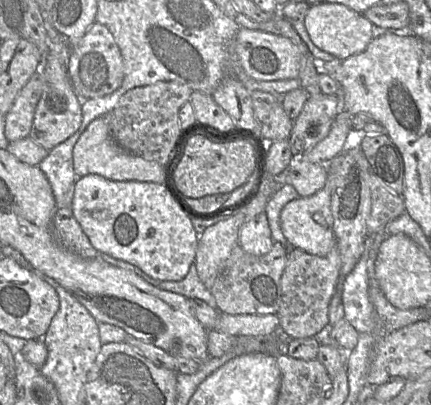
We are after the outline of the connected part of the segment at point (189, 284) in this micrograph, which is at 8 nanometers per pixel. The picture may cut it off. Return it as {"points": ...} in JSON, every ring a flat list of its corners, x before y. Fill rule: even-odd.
{"points":[[193,262,190,266,189,272,187,275,180,281,162,281,159,284,155,285,153,283,150,283,162,290,170,291,173,293,177,293,180,295,183,295,189,299,199,299,204,301,206,304,208,304,210,307,217,308,216,300,214,296,212,295,211,291,205,287,201,279,199,278,197,268,195,265,195,262]]}

